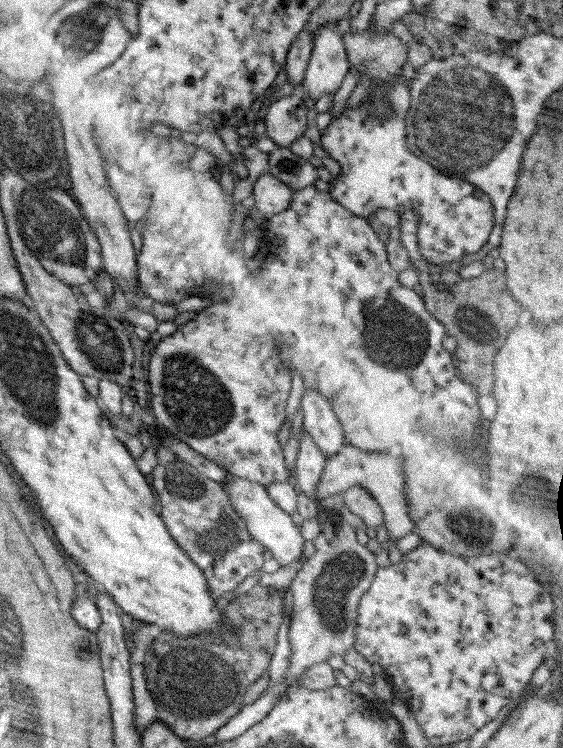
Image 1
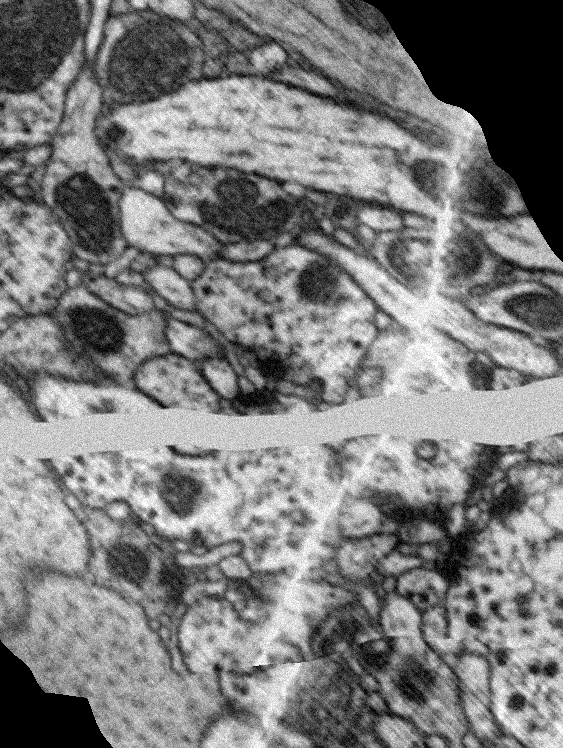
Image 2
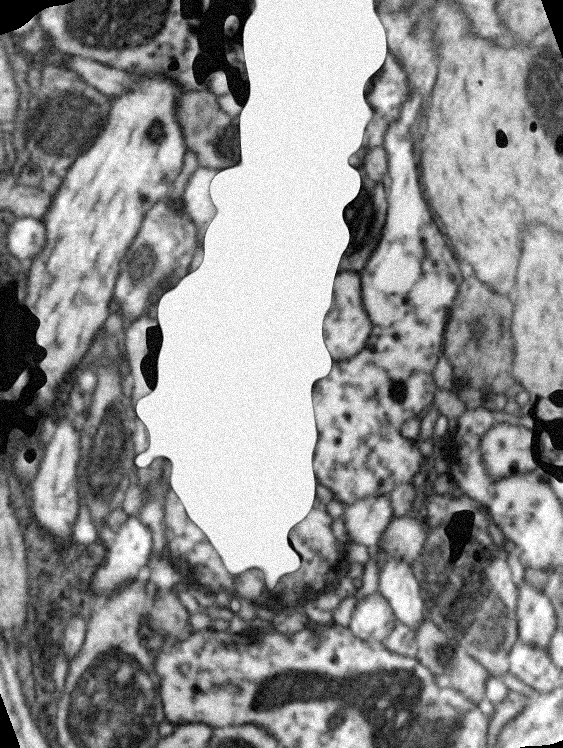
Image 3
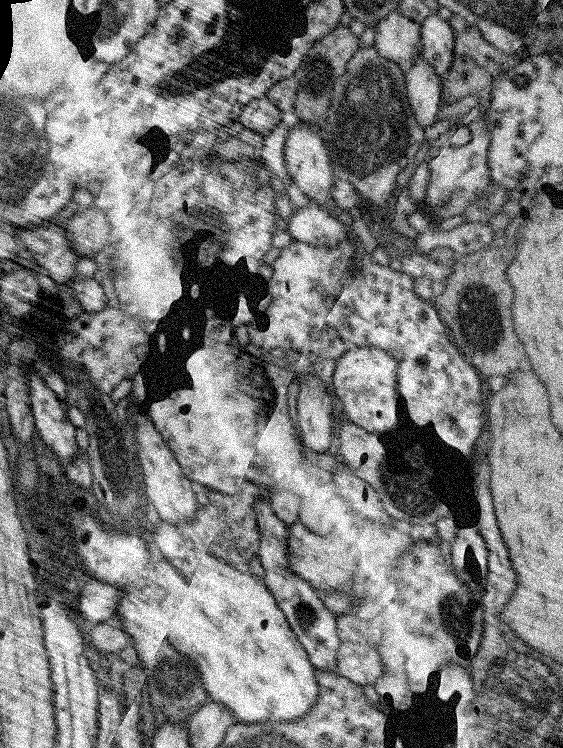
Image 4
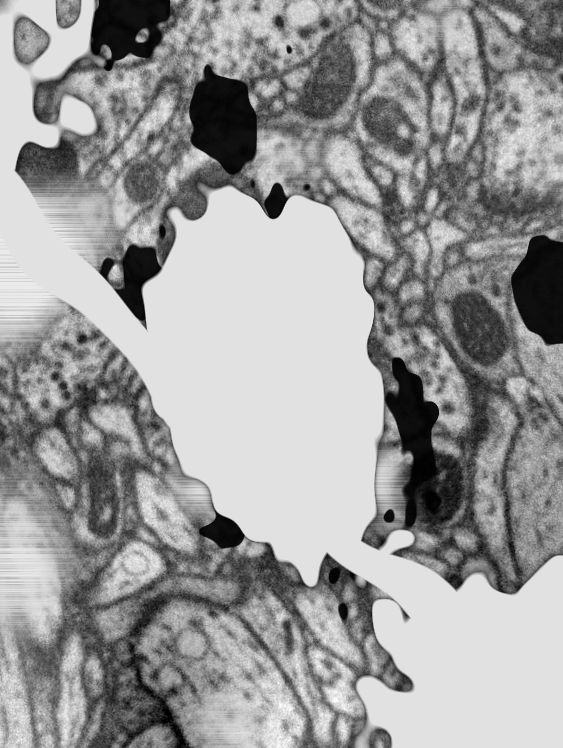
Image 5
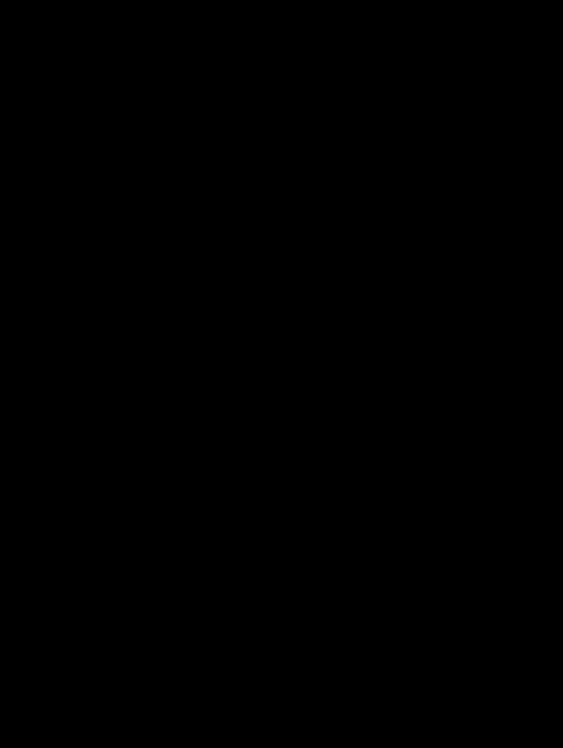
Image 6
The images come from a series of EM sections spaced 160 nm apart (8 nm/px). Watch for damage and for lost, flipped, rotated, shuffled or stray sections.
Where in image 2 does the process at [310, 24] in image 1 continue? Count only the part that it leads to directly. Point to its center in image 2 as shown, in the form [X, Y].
[471, 672]

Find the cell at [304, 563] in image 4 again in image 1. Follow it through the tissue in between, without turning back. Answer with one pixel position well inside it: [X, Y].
[274, 529]

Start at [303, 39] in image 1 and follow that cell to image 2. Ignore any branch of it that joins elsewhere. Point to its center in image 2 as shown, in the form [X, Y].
[434, 630]

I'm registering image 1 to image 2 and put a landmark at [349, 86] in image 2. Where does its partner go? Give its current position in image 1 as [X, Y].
[48, 535]

